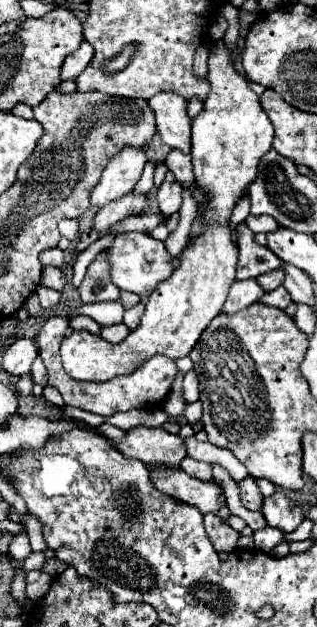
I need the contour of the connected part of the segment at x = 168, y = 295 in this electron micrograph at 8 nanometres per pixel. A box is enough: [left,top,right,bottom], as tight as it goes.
[60,17,272,381]

